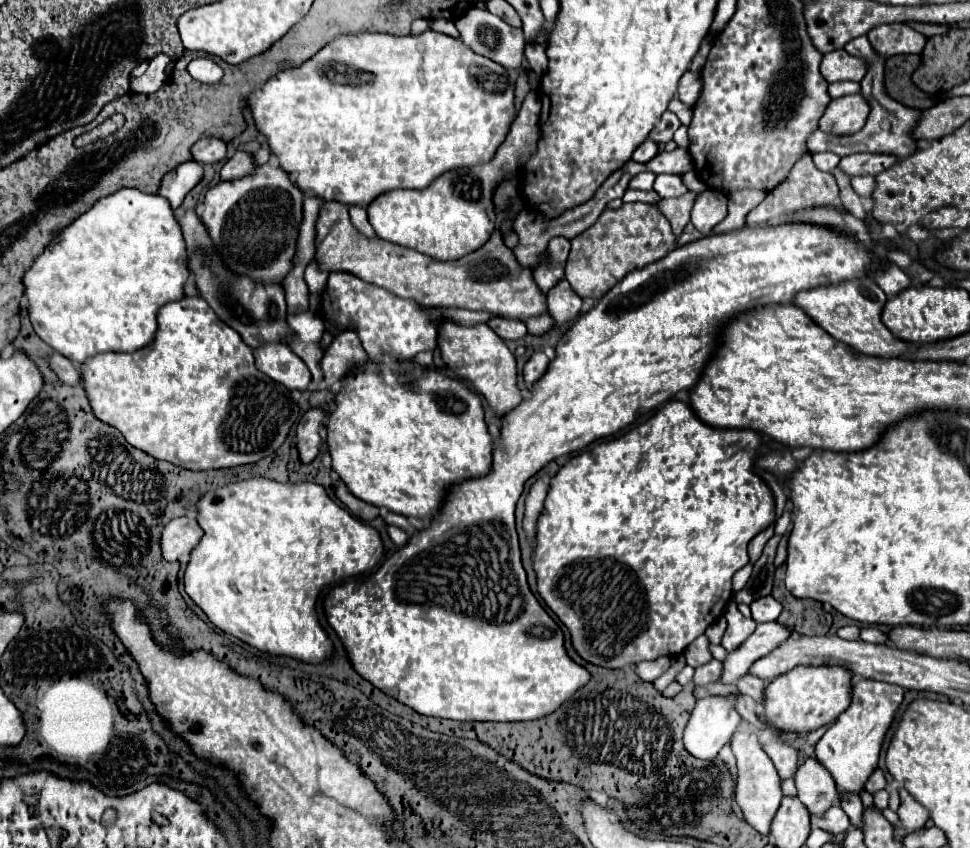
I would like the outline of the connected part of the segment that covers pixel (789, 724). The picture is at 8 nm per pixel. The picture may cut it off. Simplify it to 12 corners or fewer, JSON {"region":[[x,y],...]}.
{"region":[[796,666],[764,688],[762,716],[808,734],[850,704],[838,666]]}

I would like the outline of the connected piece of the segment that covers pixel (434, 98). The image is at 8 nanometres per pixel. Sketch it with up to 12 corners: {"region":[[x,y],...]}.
{"region":[[338,36],[248,98],[300,190],[372,204],[488,162],[514,76]]}

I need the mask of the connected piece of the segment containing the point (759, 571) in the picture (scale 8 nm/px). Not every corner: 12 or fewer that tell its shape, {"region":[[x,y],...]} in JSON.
{"region":[[772,536],[754,572],[748,580],[750,588],[742,588],[732,596],[736,604],[752,600],[772,592],[774,556],[780,536]]}

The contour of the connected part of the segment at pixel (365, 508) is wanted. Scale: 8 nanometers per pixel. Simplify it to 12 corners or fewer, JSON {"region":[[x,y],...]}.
{"region":[[344,482],[336,496],[356,518],[370,522],[378,508],[352,496]]}

